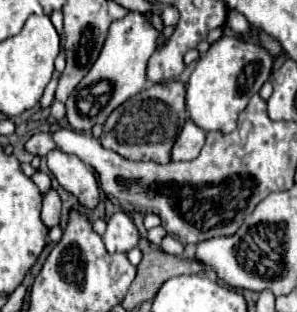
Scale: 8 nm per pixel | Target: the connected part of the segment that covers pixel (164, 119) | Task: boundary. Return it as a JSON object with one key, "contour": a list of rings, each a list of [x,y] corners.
{"contour":[[[168,81],[152,83],[126,103],[116,107],[104,123],[100,143],[104,149],[116,151],[118,155],[132,161],[158,161],[170,163],[170,149],[180,133],[180,119],[186,113],[186,83]]]}

